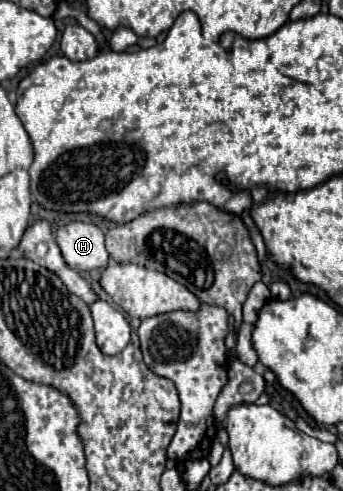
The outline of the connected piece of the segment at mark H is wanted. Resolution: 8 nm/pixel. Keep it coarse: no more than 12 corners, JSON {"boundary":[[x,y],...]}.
{"boundary":[[72,221],[56,231],[70,269],[108,265],[104,233]]}

